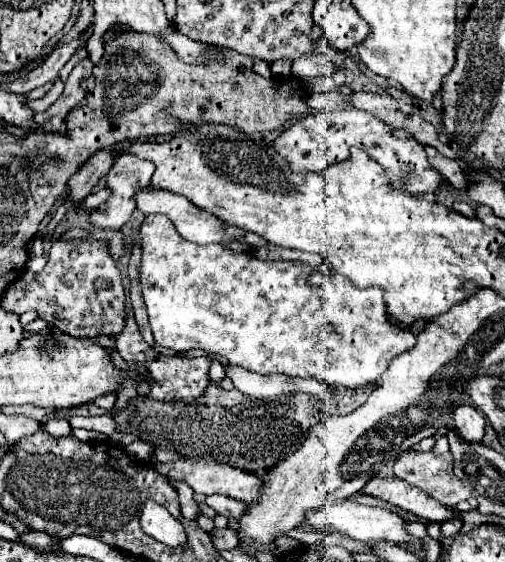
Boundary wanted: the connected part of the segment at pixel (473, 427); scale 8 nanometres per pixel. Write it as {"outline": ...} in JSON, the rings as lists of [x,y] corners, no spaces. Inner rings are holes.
{"outline":[[[461,405],[455,409],[453,413],[453,421],[455,421],[455,431],[461,431],[463,439],[469,441],[481,441],[483,437],[483,427],[485,427],[485,419],[483,415],[473,407],[473,405]]]}

